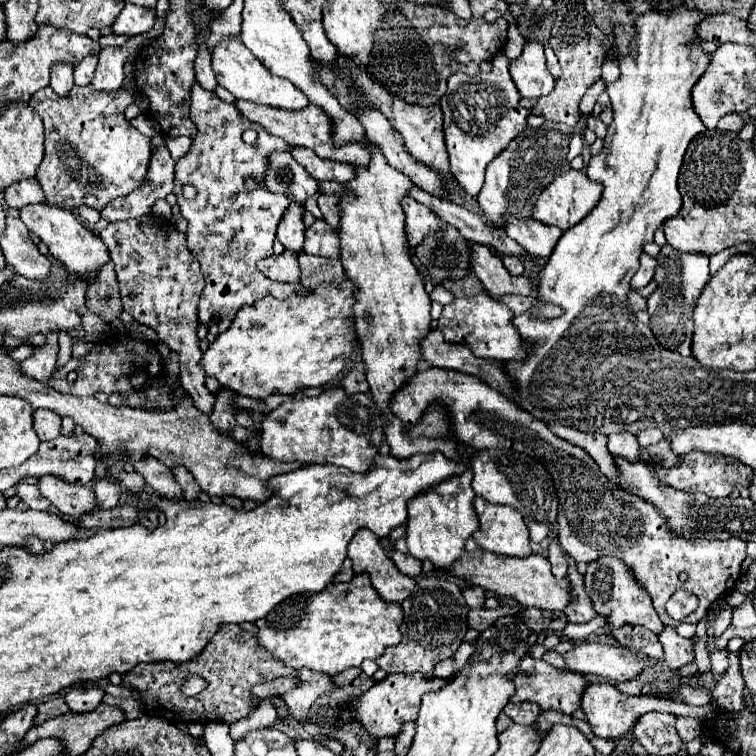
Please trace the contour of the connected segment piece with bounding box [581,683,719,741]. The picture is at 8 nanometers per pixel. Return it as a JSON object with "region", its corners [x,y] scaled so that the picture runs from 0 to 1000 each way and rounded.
{"region":[[[782,903],[776,909],[776,914],[771,917],[771,925],[769,925],[769,938],[774,940],[776,946],[776,954],[782,959],[782,967],[795,975],[795,978],[821,978],[824,972],[829,972],[840,954],[856,943],[856,940],[885,940],[885,943],[893,947],[917,948],[931,954],[933,951],[940,951],[946,948],[950,938],[950,933],[946,927],[942,927],[938,933],[919,934],[907,930],[898,930],[896,927],[882,927],[882,925],[869,925],[869,922],[856,922],[856,919],[845,919],[845,922],[835,922],[835,919],[824,919],[819,911],[813,911],[811,906],[806,903]]]}

